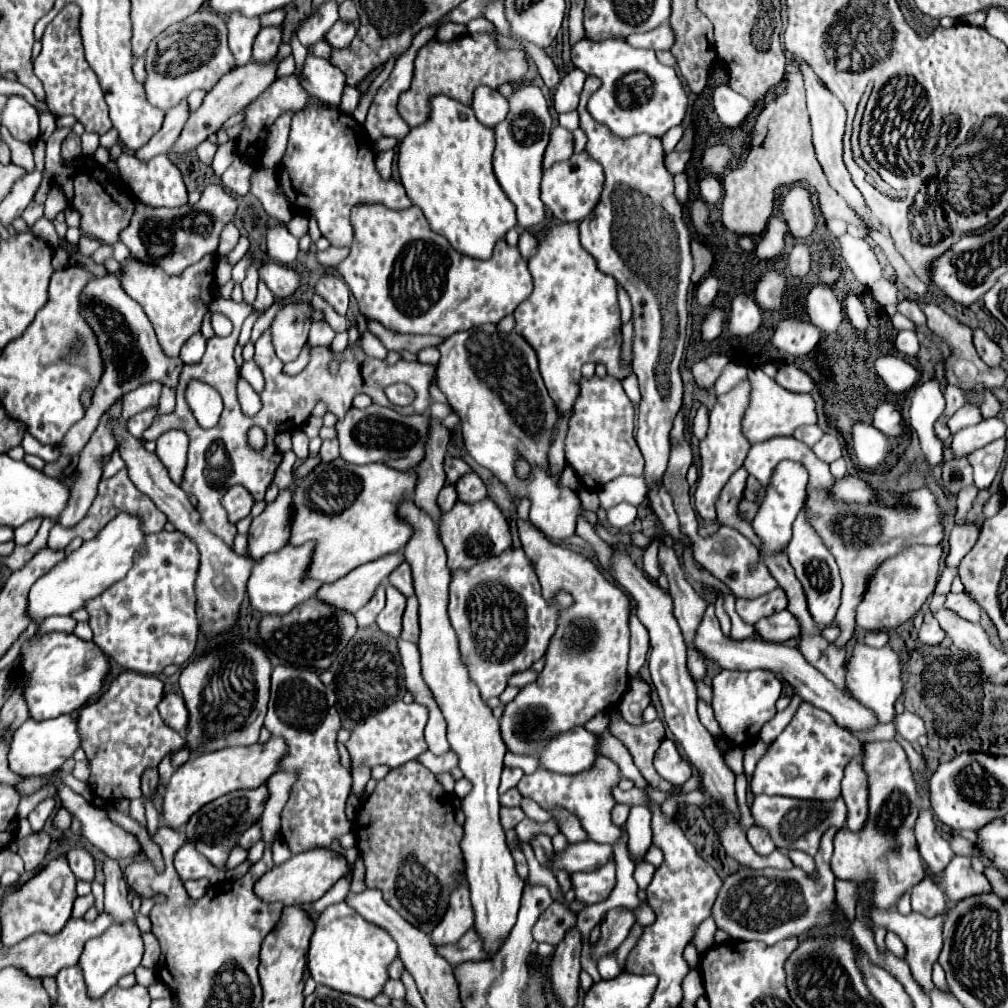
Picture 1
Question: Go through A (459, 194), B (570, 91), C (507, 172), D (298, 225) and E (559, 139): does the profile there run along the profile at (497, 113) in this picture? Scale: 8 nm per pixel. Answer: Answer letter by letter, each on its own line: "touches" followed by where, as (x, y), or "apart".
A: touches (479, 120)
B: apart
C: touches (506, 115)
D: apart
E: apart

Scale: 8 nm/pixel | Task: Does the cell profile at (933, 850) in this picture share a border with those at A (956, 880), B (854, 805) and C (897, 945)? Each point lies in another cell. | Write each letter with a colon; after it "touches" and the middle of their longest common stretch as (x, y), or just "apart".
A: touches (946, 866)
B: apart
C: apart

